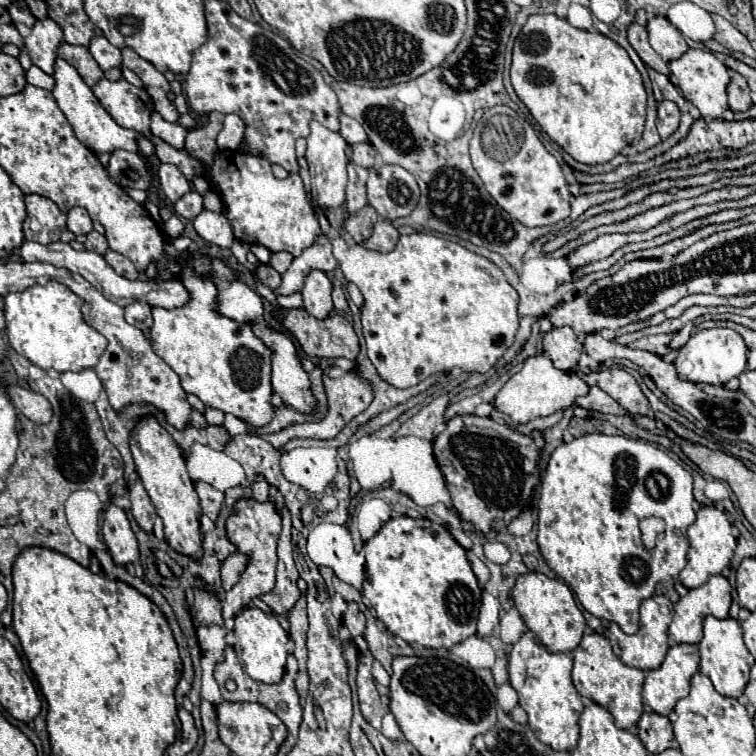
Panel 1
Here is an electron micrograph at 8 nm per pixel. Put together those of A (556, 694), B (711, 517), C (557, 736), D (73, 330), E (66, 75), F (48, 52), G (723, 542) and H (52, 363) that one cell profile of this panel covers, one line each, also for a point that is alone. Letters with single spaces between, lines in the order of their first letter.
A C
B G
D H
E
F

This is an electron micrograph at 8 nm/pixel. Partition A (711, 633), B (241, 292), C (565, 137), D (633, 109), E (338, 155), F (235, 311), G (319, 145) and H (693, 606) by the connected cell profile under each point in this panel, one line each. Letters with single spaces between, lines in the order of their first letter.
A
B F
C D
E G
H

